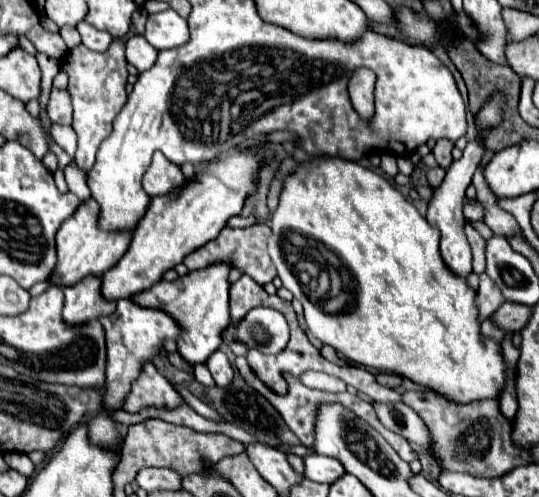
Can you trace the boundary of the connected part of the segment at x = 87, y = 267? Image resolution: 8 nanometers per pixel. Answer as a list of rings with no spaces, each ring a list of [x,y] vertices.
[[[90,198],[88,202],[80,204],[76,214],[60,226],[60,230],[56,234],[58,262],[56,262],[54,272],[48,276],[48,282],[52,286],[66,288],[66,286],[74,286],[76,282],[84,280],[86,276],[102,276],[128,250],[128,244],[132,238],[130,232],[102,232],[102,230],[98,230],[96,220],[98,220],[98,204]]]

